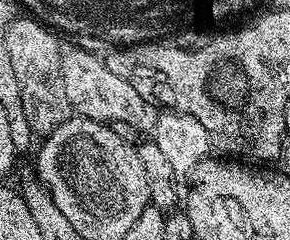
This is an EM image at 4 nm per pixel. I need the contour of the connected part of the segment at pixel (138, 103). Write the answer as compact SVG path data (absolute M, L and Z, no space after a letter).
M88 51L63 52L62 85L77 116L95 119L109 125L126 121L127 124L140 129L144 129L144 126L147 128L153 122L152 107L140 96L140 91L136 88L139 86L131 79L118 77L118 73L110 73L107 62Z

